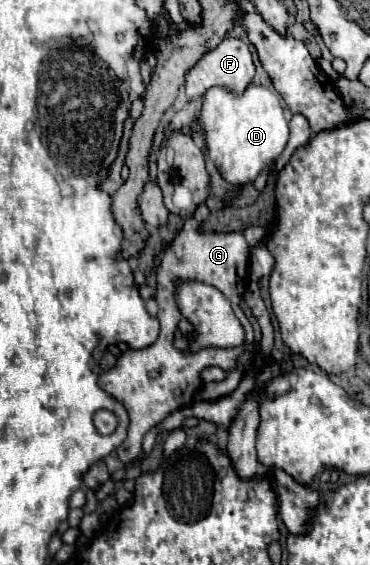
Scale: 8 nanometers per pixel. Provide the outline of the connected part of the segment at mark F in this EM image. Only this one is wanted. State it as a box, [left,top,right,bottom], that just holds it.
[185,37,255,99]

